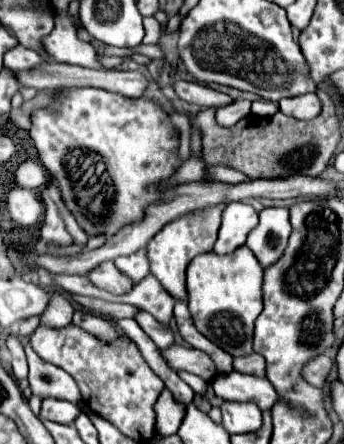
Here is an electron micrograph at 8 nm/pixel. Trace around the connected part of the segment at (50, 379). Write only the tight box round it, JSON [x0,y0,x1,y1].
[20,337,82,405]

